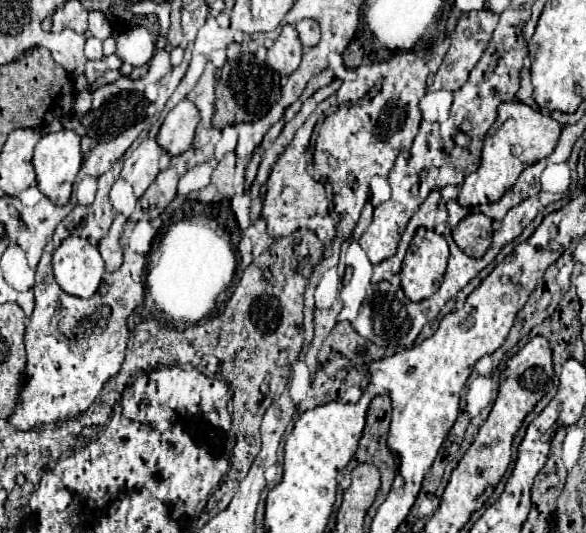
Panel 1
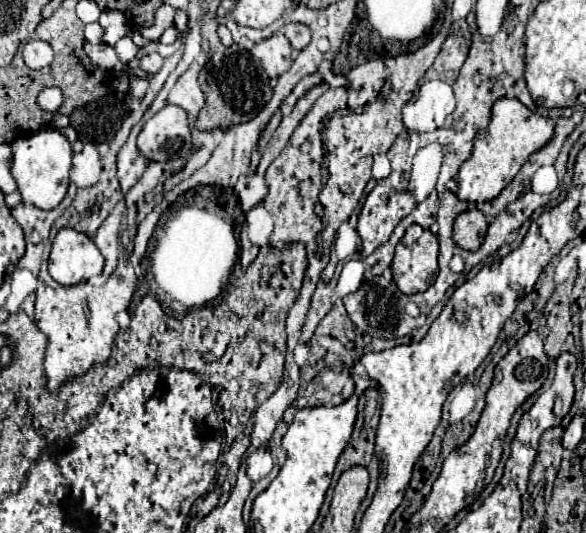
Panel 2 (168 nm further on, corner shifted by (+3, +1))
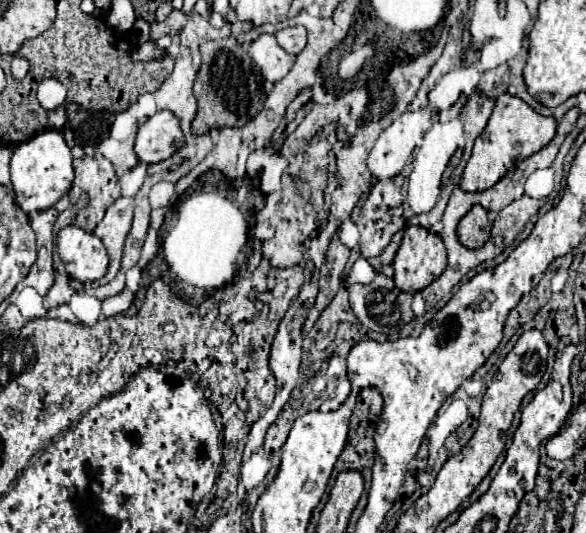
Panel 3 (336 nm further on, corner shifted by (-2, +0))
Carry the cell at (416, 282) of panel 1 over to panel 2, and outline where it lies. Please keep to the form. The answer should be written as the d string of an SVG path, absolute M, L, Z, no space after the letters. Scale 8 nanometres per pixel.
M410 225L396 247L392 261L394 283L406 295L422 293L438 275L438 239L430 229Z

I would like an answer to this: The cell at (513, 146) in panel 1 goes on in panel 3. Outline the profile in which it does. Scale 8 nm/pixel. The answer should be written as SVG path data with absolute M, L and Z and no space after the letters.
M501 94L495 102L495 108L493 108L487 128L475 140L471 158L467 160L467 166L463 170L459 186L465 192L481 192L481 190L491 188L519 160L525 160L527 156L545 148L553 140L555 130L557 130L557 120L553 116L537 114L521 98L511 96L511 94Z

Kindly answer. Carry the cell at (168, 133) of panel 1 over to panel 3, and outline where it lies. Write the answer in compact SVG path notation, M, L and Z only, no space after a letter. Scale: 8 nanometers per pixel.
M161 110L147 118L135 138L135 154L143 164L155 164L173 156L185 144L179 120L173 112Z

